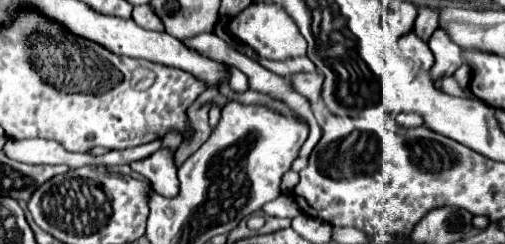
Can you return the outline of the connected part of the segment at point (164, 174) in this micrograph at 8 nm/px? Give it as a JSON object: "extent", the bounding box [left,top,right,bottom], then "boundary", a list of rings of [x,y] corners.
{"extent":[130,148,178,198],"boundary":[[[160,148],[156,154],[148,156],[146,160],[138,160],[130,164],[130,168],[138,174],[142,174],[154,192],[174,198],[178,194],[178,178],[176,178],[176,166],[174,166],[174,156]]]}

